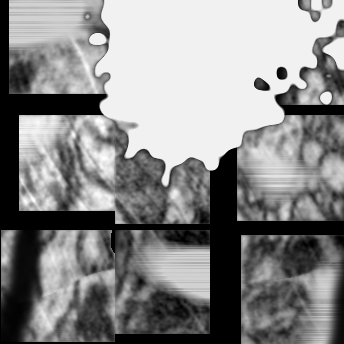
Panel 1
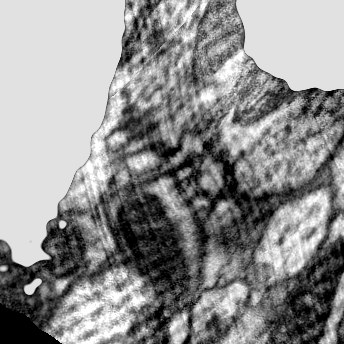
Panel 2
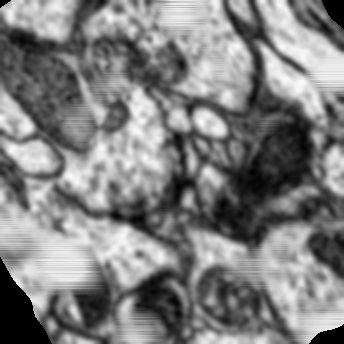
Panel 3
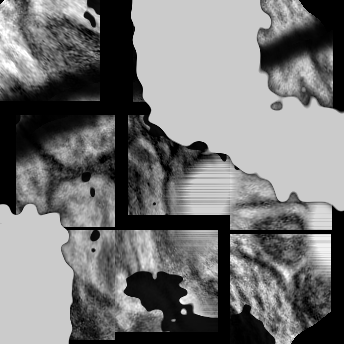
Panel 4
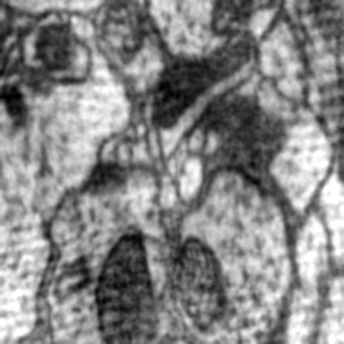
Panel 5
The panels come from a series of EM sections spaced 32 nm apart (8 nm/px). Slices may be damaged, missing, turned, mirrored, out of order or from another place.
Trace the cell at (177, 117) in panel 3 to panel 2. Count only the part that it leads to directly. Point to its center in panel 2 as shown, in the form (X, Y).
(192, 145)

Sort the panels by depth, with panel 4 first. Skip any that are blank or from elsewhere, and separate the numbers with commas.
4, 2, 5, 1, 3

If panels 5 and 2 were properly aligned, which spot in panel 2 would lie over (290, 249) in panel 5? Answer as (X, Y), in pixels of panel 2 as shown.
(335, 148)

